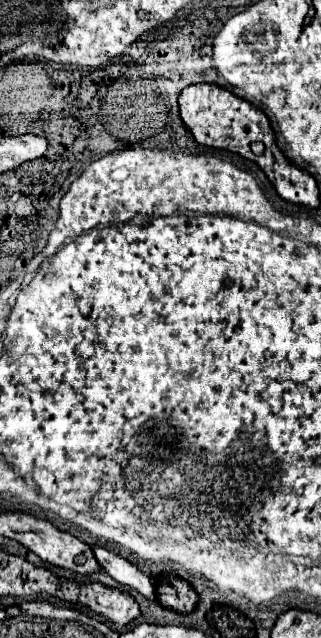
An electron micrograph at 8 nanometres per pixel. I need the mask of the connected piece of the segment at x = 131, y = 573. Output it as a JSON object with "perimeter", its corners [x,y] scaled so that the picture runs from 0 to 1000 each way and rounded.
{"perimeter":[[[293,859],[293,871],[312,881],[312,887],[361,912],[399,918],[405,925],[436,928],[455,940],[486,944],[486,918],[480,918],[480,912],[455,900],[442,900],[417,884],[405,884],[380,871],[368,871],[368,868],[343,865],[343,862],[324,862],[324,859]]]}

